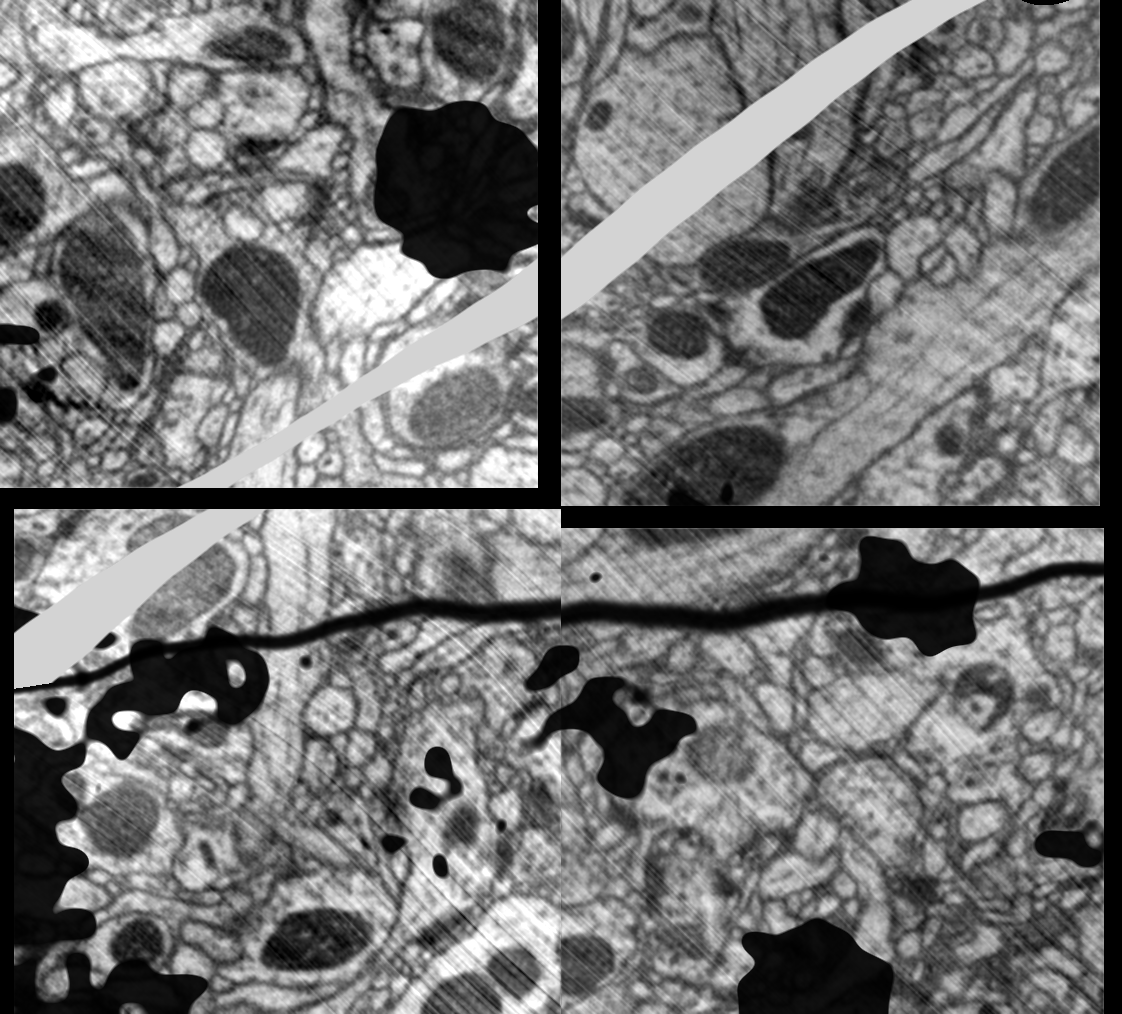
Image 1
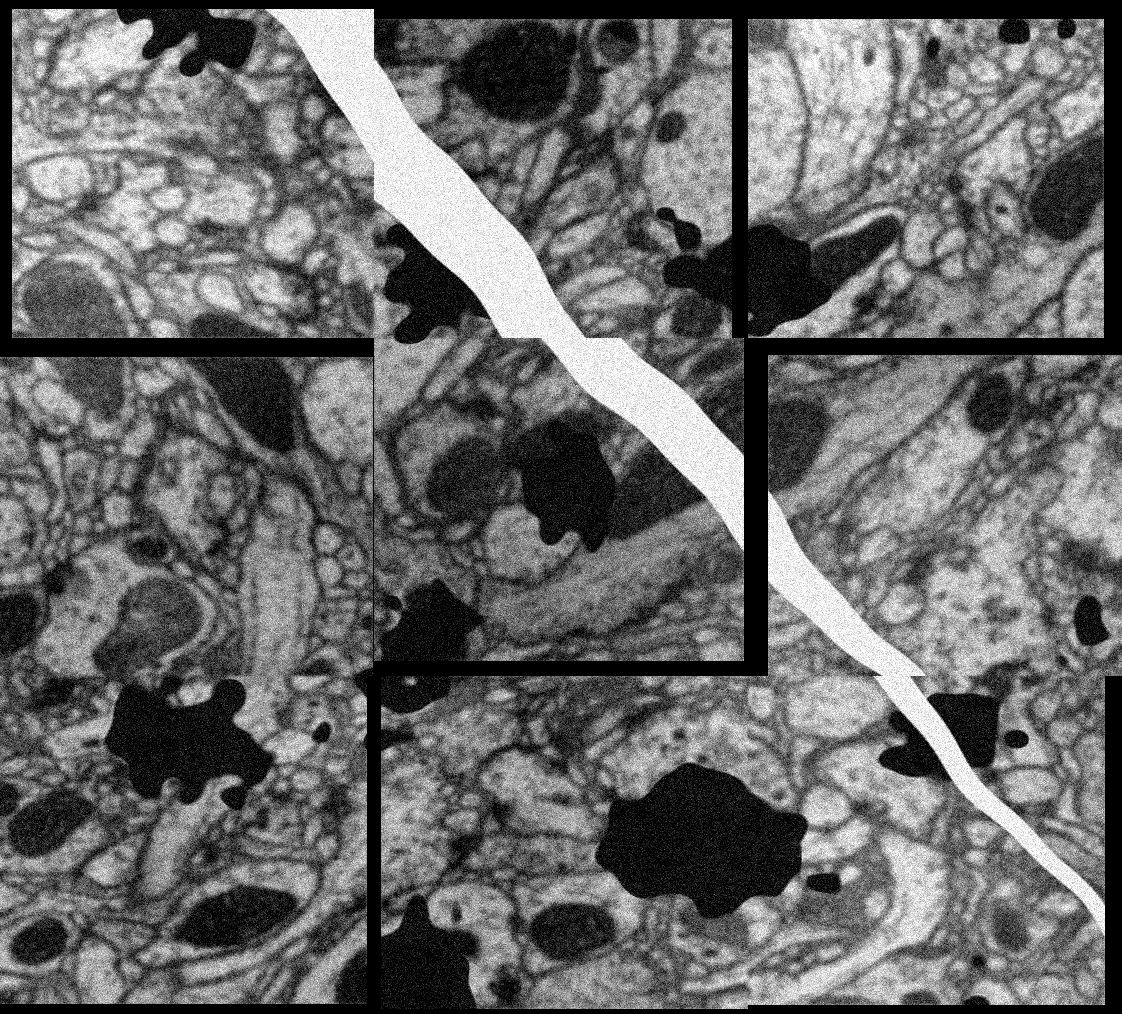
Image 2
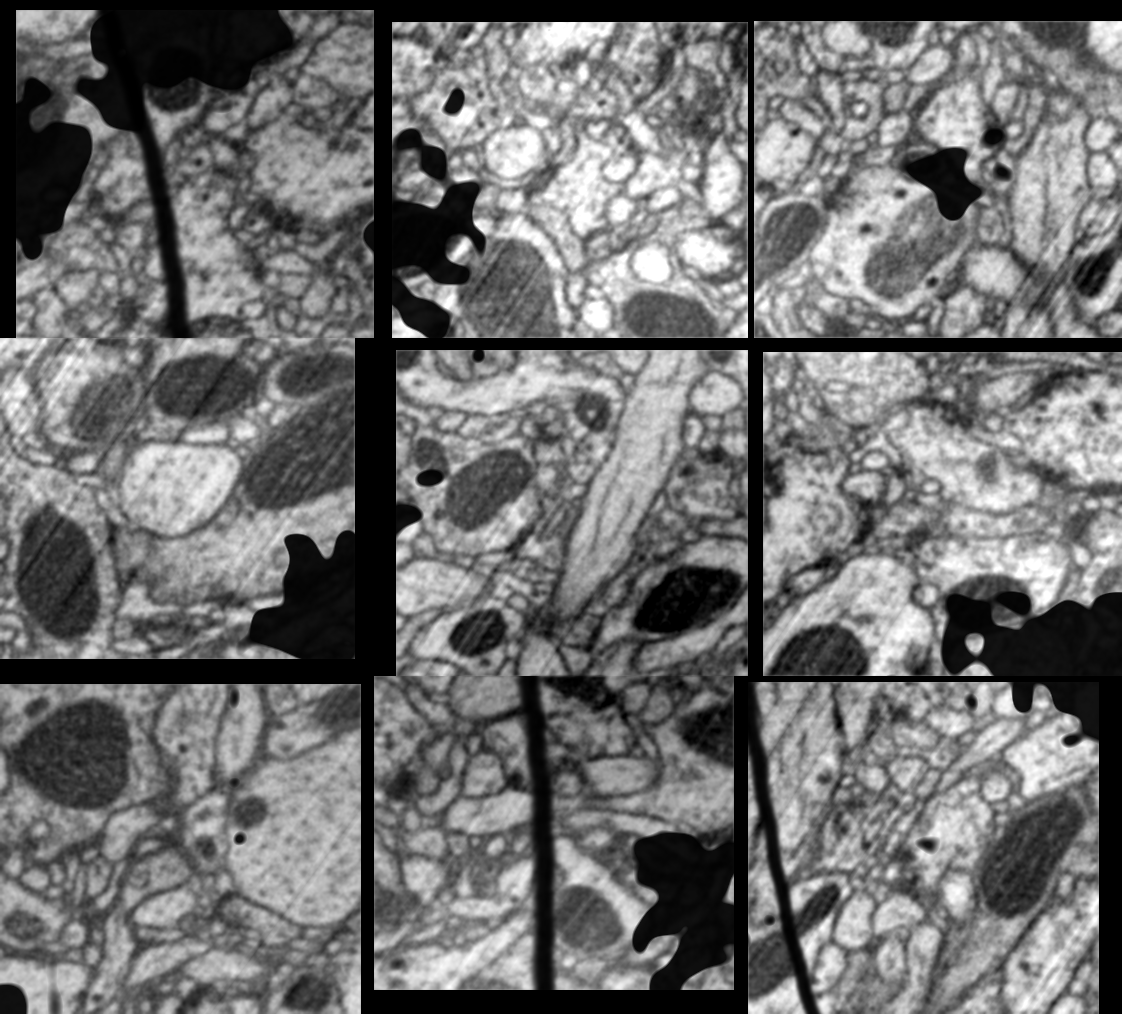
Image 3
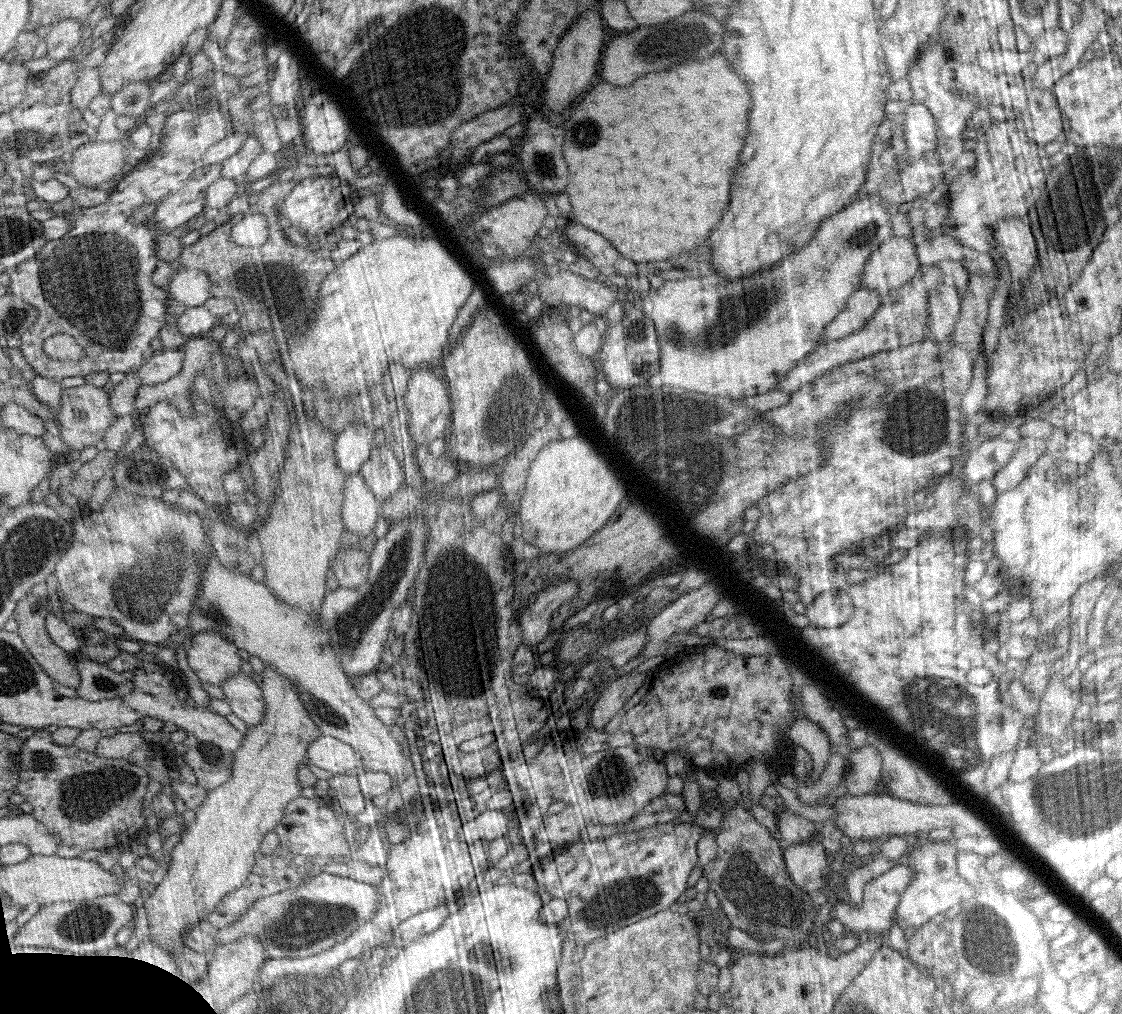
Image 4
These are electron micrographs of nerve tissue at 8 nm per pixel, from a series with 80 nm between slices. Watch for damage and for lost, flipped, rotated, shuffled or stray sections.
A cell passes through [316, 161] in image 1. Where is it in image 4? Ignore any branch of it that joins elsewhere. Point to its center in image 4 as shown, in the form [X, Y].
[328, 125]

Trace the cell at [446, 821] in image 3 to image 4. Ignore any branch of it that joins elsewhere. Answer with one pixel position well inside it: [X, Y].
[1082, 809]

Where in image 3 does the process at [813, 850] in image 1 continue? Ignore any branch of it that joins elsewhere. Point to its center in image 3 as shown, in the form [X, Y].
[485, 776]

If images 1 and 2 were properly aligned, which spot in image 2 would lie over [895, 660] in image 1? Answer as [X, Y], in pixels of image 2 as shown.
[927, 666]

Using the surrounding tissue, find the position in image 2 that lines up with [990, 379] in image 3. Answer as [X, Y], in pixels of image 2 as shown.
[579, 721]

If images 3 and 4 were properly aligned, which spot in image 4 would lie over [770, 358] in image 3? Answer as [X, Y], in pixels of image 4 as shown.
[389, 728]

